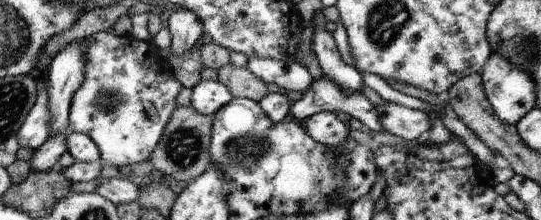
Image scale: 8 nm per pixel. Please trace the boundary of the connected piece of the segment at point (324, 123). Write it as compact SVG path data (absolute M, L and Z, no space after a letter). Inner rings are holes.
M318 112L303 124L310 136L328 147L339 147L350 138L346 119L335 112Z

